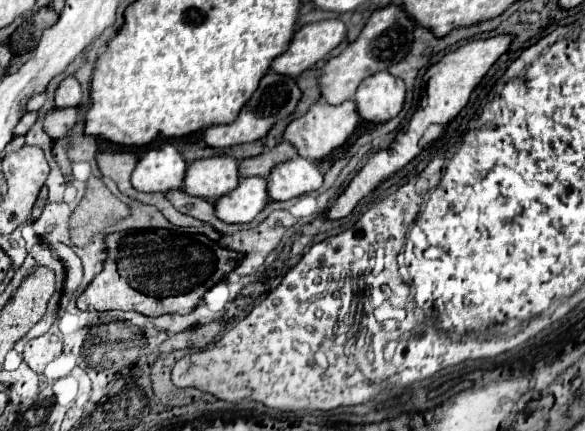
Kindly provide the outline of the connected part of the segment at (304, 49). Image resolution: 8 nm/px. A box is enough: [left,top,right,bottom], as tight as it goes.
[269,20,347,78]

